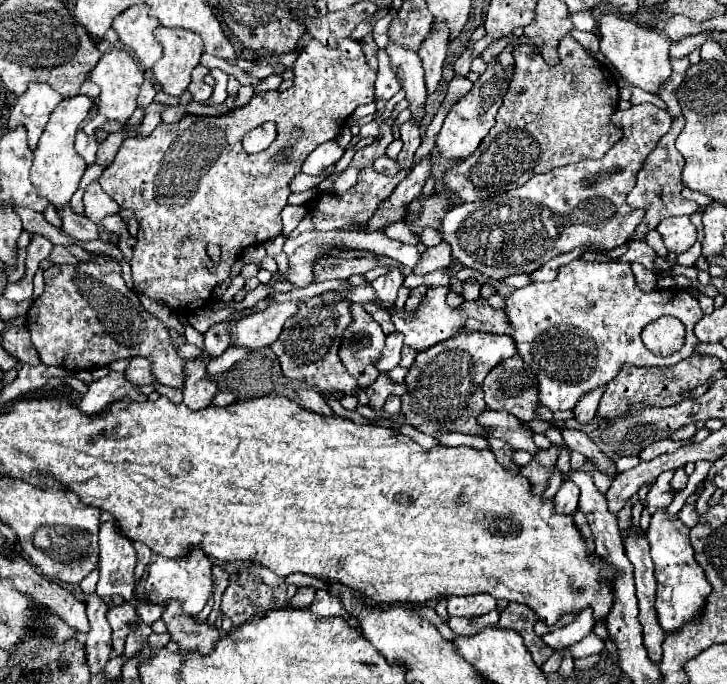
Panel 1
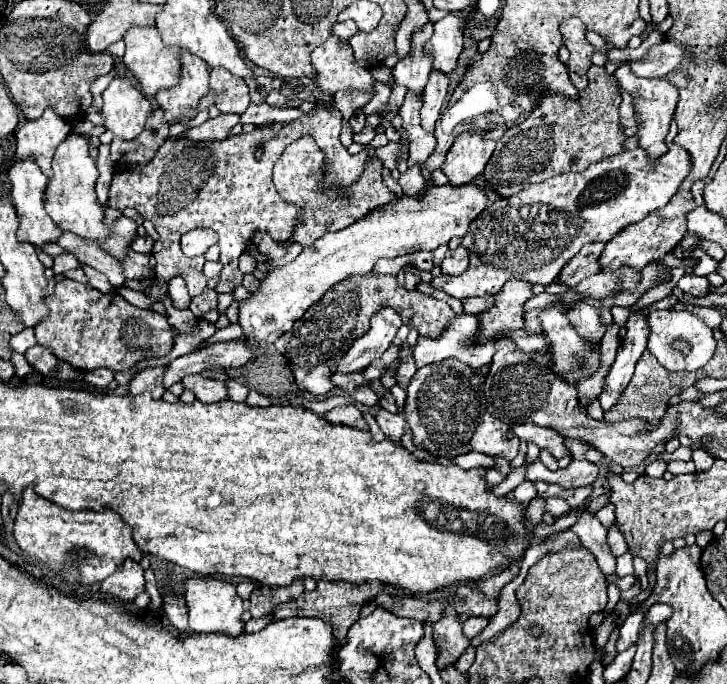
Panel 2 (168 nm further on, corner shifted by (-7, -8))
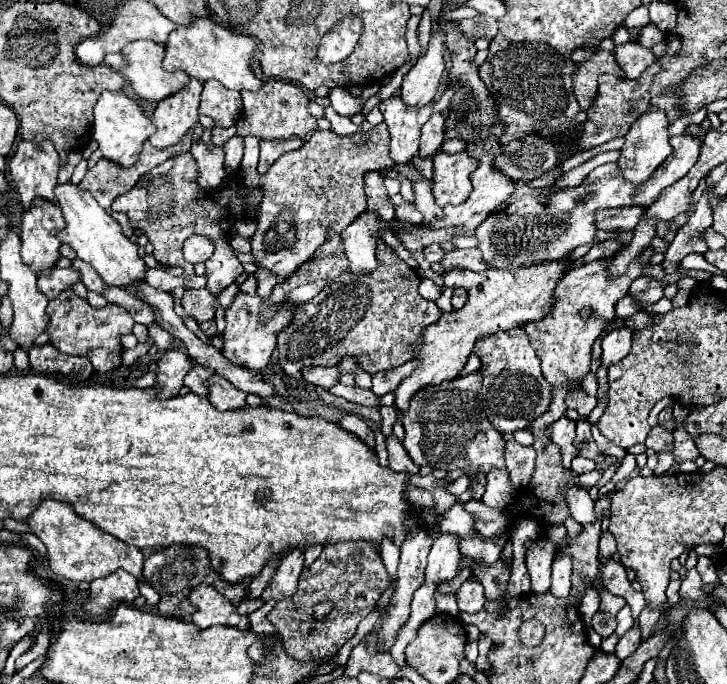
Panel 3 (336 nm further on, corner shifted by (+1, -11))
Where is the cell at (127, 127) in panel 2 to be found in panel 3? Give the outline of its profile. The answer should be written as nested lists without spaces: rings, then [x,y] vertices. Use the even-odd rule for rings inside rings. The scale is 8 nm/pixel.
[[[102,91],[100,99],[94,107],[94,125],[92,125],[92,137],[98,141],[98,147],[102,149],[104,157],[120,163],[122,167],[130,167],[138,161],[138,155],[142,151],[142,143],[154,133],[152,119],[146,117],[144,109],[130,97],[126,97],[120,91]]]

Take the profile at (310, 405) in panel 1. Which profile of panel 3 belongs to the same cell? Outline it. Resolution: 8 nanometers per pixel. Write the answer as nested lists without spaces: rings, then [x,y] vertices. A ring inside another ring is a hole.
[[[342,413],[342,417],[340,417],[340,423],[338,423],[338,425],[340,425],[340,427],[344,427],[346,431],[350,431],[350,433],[358,435],[366,445],[374,447],[374,433],[372,433],[372,429],[366,425],[366,421],[362,421],[358,415]]]

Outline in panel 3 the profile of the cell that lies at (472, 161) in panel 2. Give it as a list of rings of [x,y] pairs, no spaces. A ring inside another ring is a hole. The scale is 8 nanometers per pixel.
[[[440,151],[434,155],[434,175],[432,175],[432,193],[440,207],[460,205],[468,199],[472,191],[470,173],[476,169],[478,159],[470,153],[446,153]]]

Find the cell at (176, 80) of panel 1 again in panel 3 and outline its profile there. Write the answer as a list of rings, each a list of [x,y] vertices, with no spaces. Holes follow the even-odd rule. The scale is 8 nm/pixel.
[[[194,77],[170,97],[162,99],[156,105],[152,121],[156,125],[156,133],[150,137],[150,143],[158,149],[174,145],[180,137],[198,123],[198,103],[200,103],[202,83],[196,83]]]

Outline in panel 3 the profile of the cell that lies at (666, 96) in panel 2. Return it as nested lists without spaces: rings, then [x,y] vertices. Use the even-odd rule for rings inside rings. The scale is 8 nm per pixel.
[[[648,109],[644,113],[640,113],[636,117],[636,121],[630,125],[628,133],[624,135],[624,147],[620,149],[620,171],[624,173],[624,177],[632,183],[640,183],[644,179],[648,179],[652,175],[652,171],[670,155],[672,147],[668,143],[668,119],[664,109]]]

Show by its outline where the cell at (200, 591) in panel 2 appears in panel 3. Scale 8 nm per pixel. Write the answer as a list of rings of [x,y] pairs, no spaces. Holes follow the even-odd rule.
[[[198,585],[190,591],[188,601],[196,607],[192,623],[198,629],[208,629],[212,625],[232,625],[238,629],[248,629],[248,617],[240,615],[236,607],[220,595],[212,585]]]

